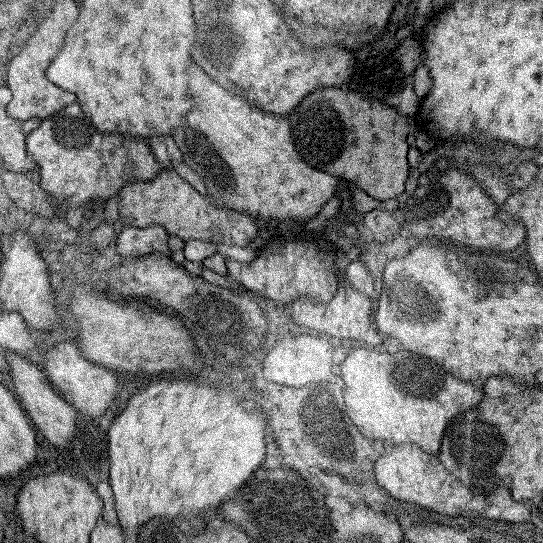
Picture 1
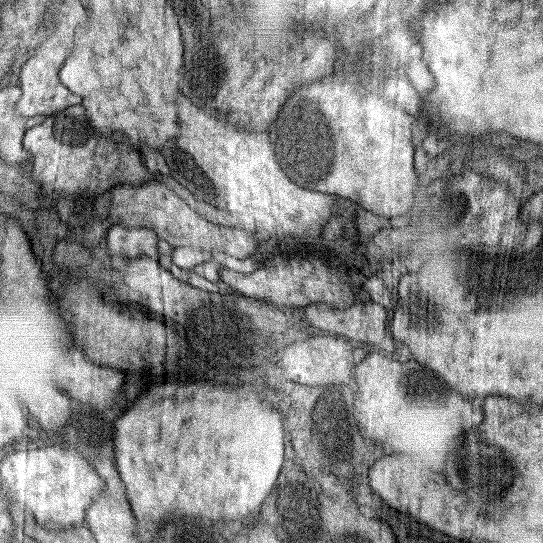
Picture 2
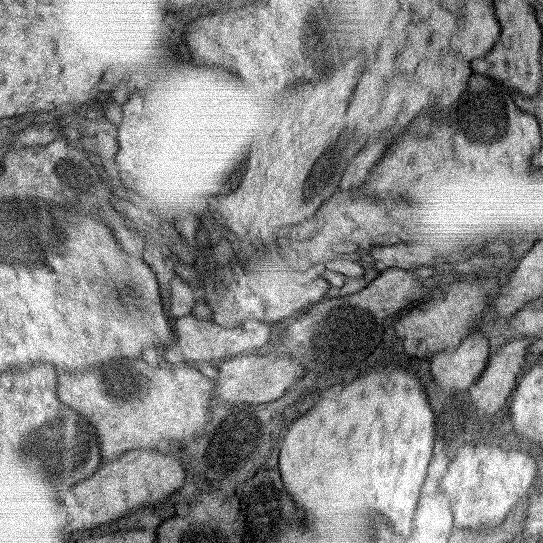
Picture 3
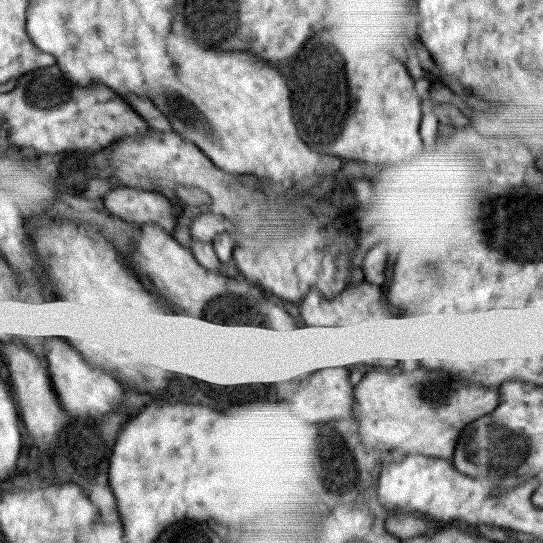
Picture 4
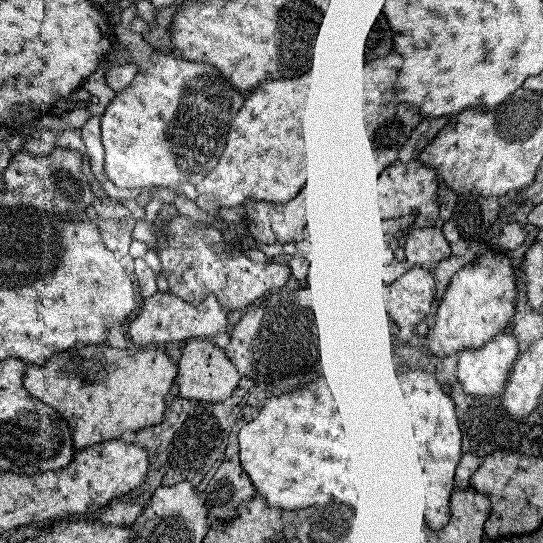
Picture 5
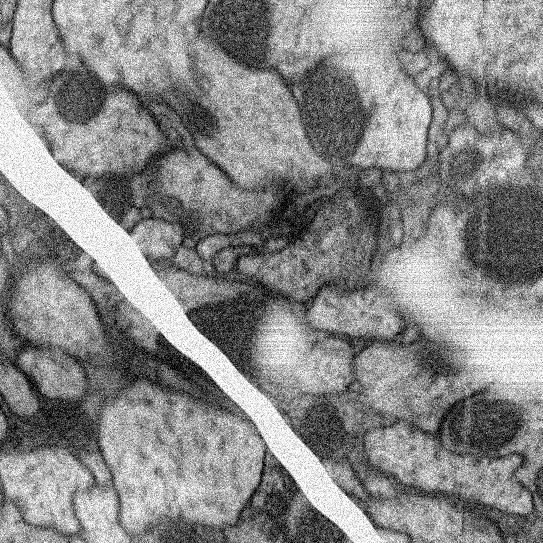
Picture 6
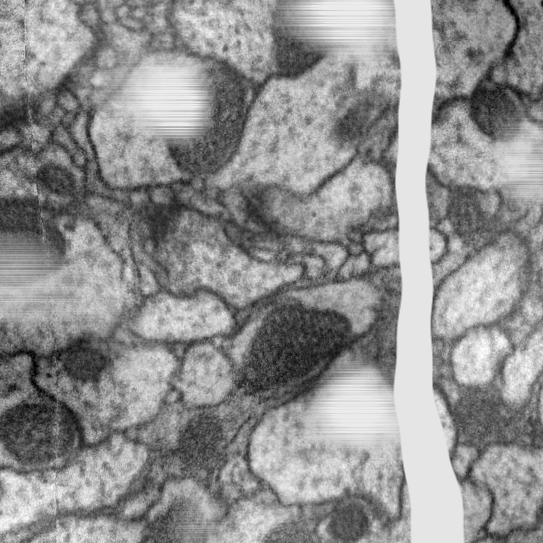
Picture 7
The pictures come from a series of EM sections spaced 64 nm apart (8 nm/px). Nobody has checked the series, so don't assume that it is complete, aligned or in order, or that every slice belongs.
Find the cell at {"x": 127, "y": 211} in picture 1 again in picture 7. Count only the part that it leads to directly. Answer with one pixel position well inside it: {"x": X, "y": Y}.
{"x": 353, "y": 198}

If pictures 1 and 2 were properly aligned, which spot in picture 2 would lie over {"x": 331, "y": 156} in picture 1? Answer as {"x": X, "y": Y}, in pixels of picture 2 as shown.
{"x": 320, "y": 172}

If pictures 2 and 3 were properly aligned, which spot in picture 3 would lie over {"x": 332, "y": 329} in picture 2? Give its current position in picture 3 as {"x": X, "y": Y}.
{"x": 244, "y": 349}

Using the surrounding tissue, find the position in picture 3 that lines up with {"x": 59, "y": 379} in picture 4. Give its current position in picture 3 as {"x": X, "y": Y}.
{"x": 479, "y": 361}

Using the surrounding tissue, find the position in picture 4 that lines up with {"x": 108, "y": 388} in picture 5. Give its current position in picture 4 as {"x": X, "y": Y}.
{"x": 420, "y": 405}

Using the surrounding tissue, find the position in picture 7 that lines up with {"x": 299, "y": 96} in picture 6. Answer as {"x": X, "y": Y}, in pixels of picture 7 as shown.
{"x": 246, "y": 104}

